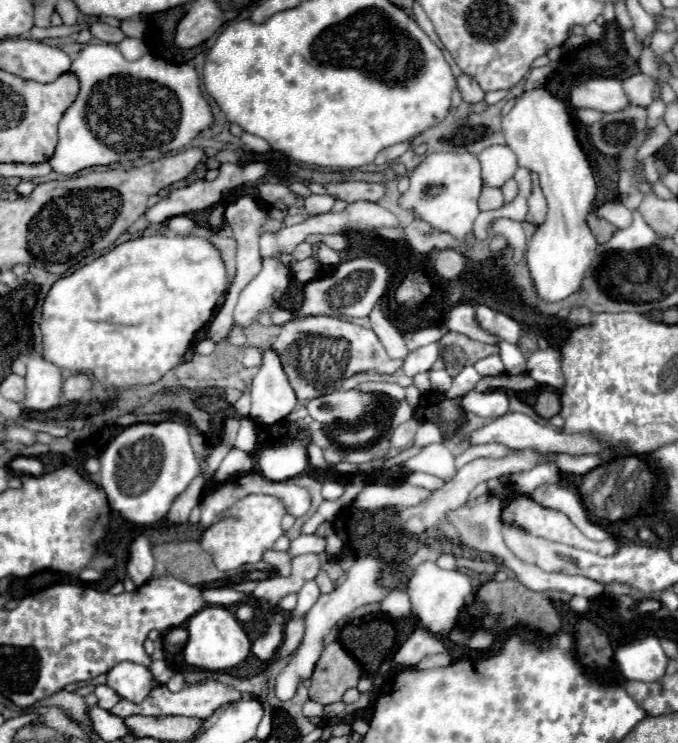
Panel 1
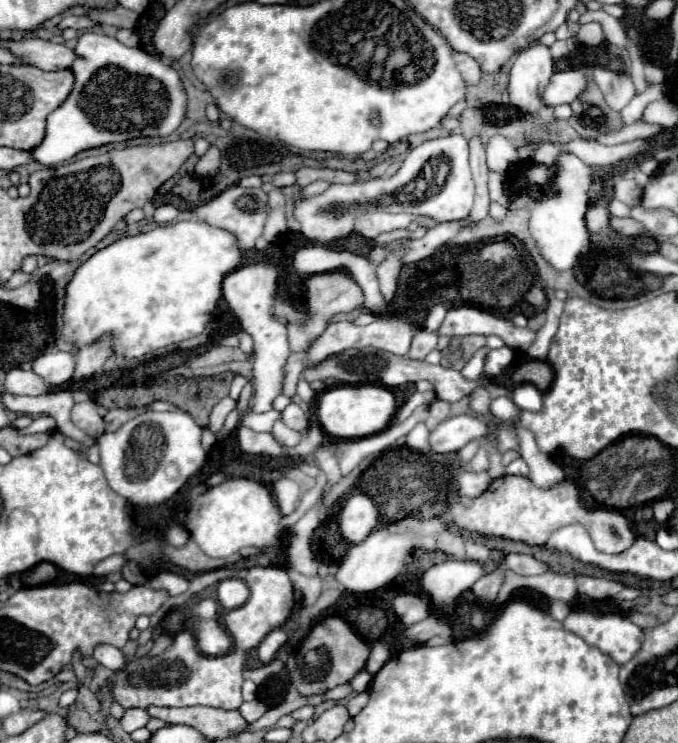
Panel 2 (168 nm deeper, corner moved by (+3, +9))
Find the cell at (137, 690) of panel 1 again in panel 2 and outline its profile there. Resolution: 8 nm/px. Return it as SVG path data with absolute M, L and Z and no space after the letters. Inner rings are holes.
M105 644L105 646L97 646L93 658L95 658L101 666L105 666L105 668L109 668L109 670L113 670L113 672L123 670L125 664L127 664L125 654L123 654L119 648L107 646L107 644Z

